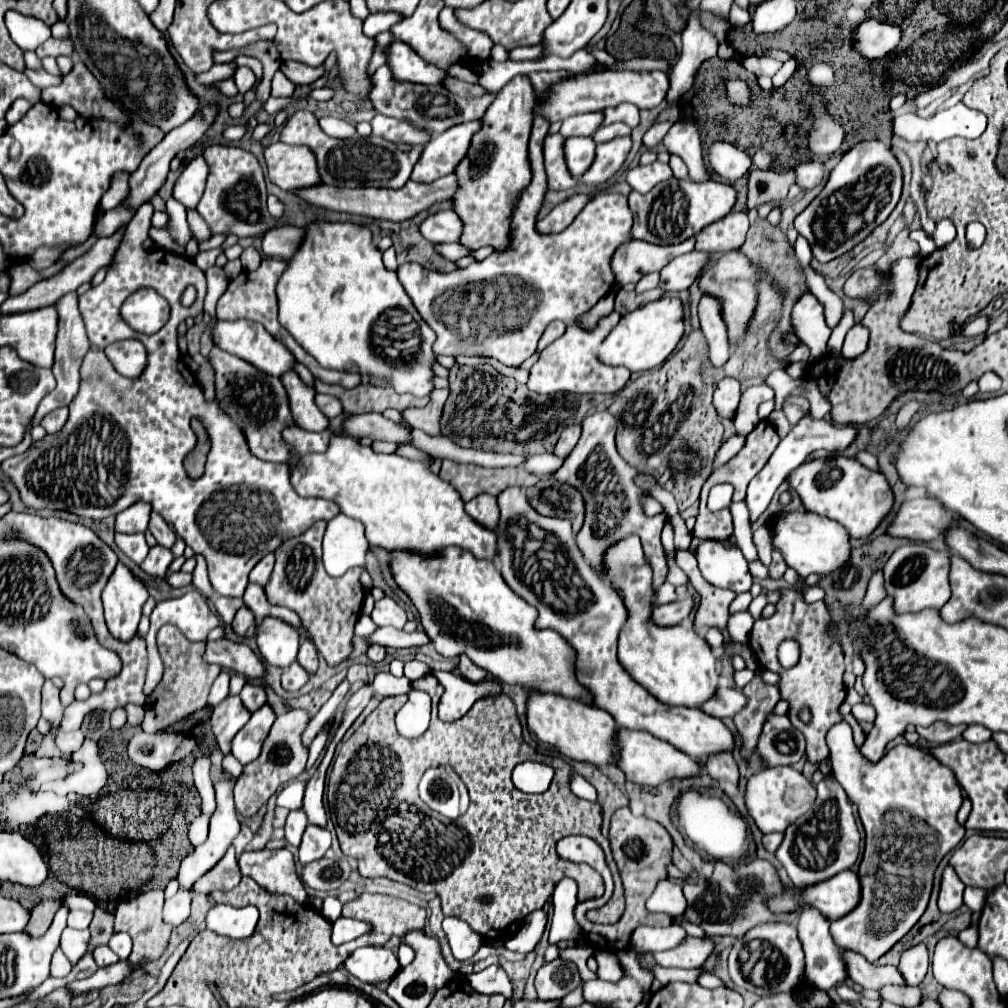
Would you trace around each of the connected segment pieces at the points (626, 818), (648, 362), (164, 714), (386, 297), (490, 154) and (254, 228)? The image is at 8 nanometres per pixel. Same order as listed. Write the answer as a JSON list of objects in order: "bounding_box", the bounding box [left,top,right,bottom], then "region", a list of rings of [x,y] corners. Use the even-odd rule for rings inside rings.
[{"bounding_box":[586,806,672,952],"region":[[[628,806],[618,808],[612,818],[610,818],[610,846],[614,852],[614,860],[618,864],[622,882],[624,882],[624,896],[626,896],[626,910],[622,914],[622,918],[616,924],[608,924],[608,926],[600,926],[600,924],[592,924],[586,930],[586,940],[600,948],[600,950],[610,950],[610,952],[618,952],[628,948],[630,942],[630,934],[634,932],[634,928],[638,928],[640,924],[648,924],[648,926],[668,926],[672,924],[672,918],[666,914],[652,914],[646,910],[646,900],[648,896],[654,892],[656,882],[666,878],[666,864],[672,862],[672,838],[670,834],[666,834],[666,828],[660,826],[654,820],[648,818],[638,818],[630,812]]]},{"bounding_box":[598,296,684,372],"region":[[[662,296],[622,316],[618,326],[598,348],[598,358],[608,366],[626,366],[630,372],[646,372],[660,366],[684,336],[684,302],[680,296]]]},{"bounding_box":[142,624,222,734],"region":[[[170,624],[162,626],[158,632],[158,650],[164,660],[164,676],[160,684],[156,686],[156,690],[146,700],[146,706],[144,706],[146,712],[144,712],[144,722],[142,722],[142,728],[150,734],[156,734],[164,730],[166,726],[204,708],[210,686],[222,670],[220,666],[206,664],[202,660],[204,642],[190,642],[188,638],[184,638],[184,634],[176,626],[170,626]]]},{"bounding_box":[276,222,436,396],"region":[[[310,222],[302,246],[288,258],[286,268],[276,286],[280,324],[324,368],[382,376],[400,394],[428,396],[432,392],[430,378],[434,374],[430,362],[436,334],[412,306],[398,282],[398,274],[384,268],[382,252],[372,244],[372,232],[366,226],[354,222]],[[397,307],[410,312],[420,330],[421,344],[411,363],[401,363],[401,359],[386,361],[374,353],[370,342],[374,322],[387,308]]]},{"bounding_box":[452,76,534,252],"region":[[[518,76],[508,82],[498,98],[490,104],[482,118],[482,130],[478,130],[470,142],[466,158],[458,162],[454,174],[458,178],[458,190],[452,200],[452,210],[462,218],[462,238],[458,240],[468,250],[492,246],[504,252],[510,246],[510,218],[518,194],[530,184],[528,140],[534,116],[534,92],[528,76]]]},{"bounding_box":[196,144,272,238],"region":[[[228,144],[206,146],[204,158],[210,164],[210,176],[208,176],[206,192],[196,206],[204,222],[210,224],[212,230],[224,230],[234,224],[234,234],[238,238],[258,236],[270,230],[272,218],[266,210],[266,184],[258,158],[244,148],[228,146]]]}]

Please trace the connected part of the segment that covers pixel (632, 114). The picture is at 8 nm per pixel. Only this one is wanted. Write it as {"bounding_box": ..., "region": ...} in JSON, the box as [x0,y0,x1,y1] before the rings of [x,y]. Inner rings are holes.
{"bounding_box":[602,104,640,128],"region":[[[620,104],[614,108],[606,108],[602,124],[612,124],[612,122],[624,122],[630,128],[634,128],[640,122],[640,110],[634,104]]]}

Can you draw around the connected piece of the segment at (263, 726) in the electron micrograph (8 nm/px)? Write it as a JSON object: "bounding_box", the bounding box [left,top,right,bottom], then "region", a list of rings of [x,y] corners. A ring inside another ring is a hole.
{"bounding_box":[232,704,276,764],"region":[[[264,704],[260,710],[252,714],[252,718],[246,722],[246,726],[234,736],[232,740],[232,754],[240,764],[250,764],[260,756],[262,742],[266,734],[270,732],[270,726],[274,724],[276,716],[268,704]]]}

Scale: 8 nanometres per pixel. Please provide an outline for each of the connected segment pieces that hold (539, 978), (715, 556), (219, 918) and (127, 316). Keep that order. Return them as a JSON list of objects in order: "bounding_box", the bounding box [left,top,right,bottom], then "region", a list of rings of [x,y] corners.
[{"bounding_box":[536,958,580,1000],"region":[[[556,958],[544,964],[536,974],[536,992],[540,1000],[560,1000],[572,992],[580,982],[580,974],[574,962]]]},{"bounding_box":[696,540,752,594],"region":[[[708,540],[698,548],[696,558],[702,576],[710,584],[734,590],[736,594],[750,590],[752,576],[748,570],[748,562],[738,546],[724,548],[720,542]]]},{"bounding_box":[206,904,258,938],"region":[[[216,904],[206,914],[206,928],[228,938],[248,938],[258,924],[258,908],[234,908],[228,904]]]},{"bounding_box":[122,290,168,334],"region":[[[154,290],[134,292],[122,306],[122,318],[142,334],[154,334],[168,322],[168,302]]]}]

